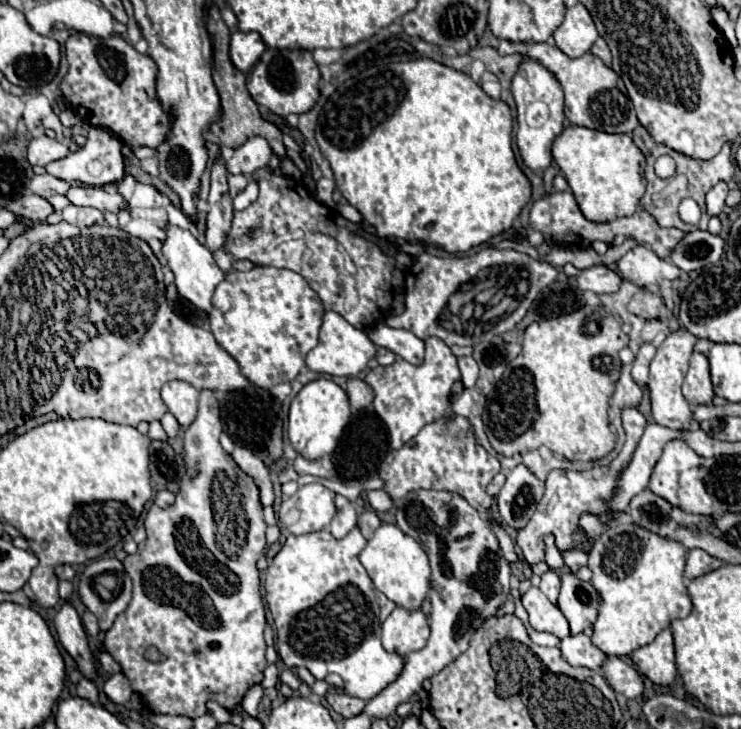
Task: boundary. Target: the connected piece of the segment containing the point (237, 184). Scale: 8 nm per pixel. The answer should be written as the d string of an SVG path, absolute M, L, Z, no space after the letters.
M229 175L229 195L235 199L237 193L241 193L247 187L247 179L243 175Z

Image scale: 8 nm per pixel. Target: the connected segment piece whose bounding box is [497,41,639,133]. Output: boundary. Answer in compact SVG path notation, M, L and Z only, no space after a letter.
M501 41L497 51L501 55L511 55L511 53L521 53L531 57L533 61L539 61L544 65L561 83L563 93L565 93L565 117L569 119L571 125L579 127L589 127L605 133L631 133L639 121L633 109L633 103L627 95L627 89L621 81L621 77L603 65L603 61L591 53L585 53L579 59L567 57L563 51L559 51L555 45L545 45L545 43L509 43Z

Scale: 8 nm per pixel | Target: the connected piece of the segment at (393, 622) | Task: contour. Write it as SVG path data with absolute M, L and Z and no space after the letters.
M395 609L383 623L383 647L389 653L397 653L401 657L419 651L425 647L429 639L429 623L421 611L405 611Z

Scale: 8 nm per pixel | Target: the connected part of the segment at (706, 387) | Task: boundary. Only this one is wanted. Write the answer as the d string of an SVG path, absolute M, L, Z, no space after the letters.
M693 351L691 361L689 361L689 371L683 383L683 395L689 401L691 407L695 405L711 405L713 399L713 389L711 389L711 379L709 379L709 363L703 353Z

